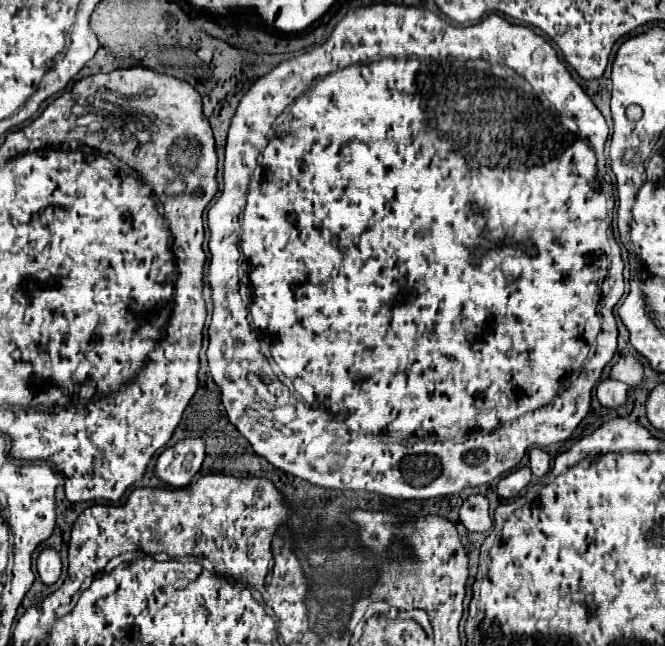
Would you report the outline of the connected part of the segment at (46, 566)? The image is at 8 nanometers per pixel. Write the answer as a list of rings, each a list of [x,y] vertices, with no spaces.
[[[45,548],[41,550],[39,558],[37,558],[37,572],[43,580],[43,584],[51,586],[59,580],[61,576],[61,558],[59,558],[59,552],[53,550],[53,548]]]

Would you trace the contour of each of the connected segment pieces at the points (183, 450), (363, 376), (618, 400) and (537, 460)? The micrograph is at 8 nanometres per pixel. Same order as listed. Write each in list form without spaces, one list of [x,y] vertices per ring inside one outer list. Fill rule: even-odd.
[[[185,438],[175,446],[163,450],[157,458],[155,474],[173,488],[183,488],[191,482],[205,460],[205,440],[203,438]]]
[[[371,4],[371,6],[363,6],[363,8],[351,8],[345,14],[345,18],[335,26],[335,30],[331,32],[327,42],[315,46],[311,52],[305,52],[305,54],[295,56],[291,60],[283,60],[271,72],[257,78],[253,82],[253,86],[241,98],[241,102],[237,106],[237,112],[231,118],[231,128],[229,128],[227,146],[225,146],[225,164],[223,164],[225,188],[223,188],[223,194],[217,198],[217,202],[209,208],[209,216],[207,216],[209,218],[209,230],[211,230],[211,240],[209,240],[211,262],[209,262],[207,282],[209,282],[211,290],[213,290],[213,296],[211,296],[213,298],[213,316],[211,316],[211,326],[209,326],[209,348],[207,348],[209,374],[213,376],[215,384],[221,390],[221,400],[223,400],[223,406],[227,410],[227,416],[229,416],[231,424],[249,440],[255,454],[263,456],[275,468],[281,468],[283,472],[289,472],[289,474],[293,474],[293,476],[297,476],[301,480],[307,480],[312,485],[336,490],[365,490],[365,492],[375,492],[375,494],[381,494],[381,496],[403,498],[403,500],[423,500],[423,498],[457,494],[457,492],[461,492],[463,488],[469,488],[469,486],[489,484],[491,480],[495,480],[503,472],[515,468],[521,462],[527,448],[531,448],[531,446],[551,446],[551,444],[571,436],[571,432],[577,428],[577,424],[583,420],[583,416],[589,410],[593,386],[599,382],[605,364],[613,358],[613,354],[617,350],[617,324],[615,324],[613,308],[619,302],[619,298],[623,296],[623,258],[621,258],[621,248],[615,242],[613,230],[611,229],[614,216],[611,178],[607,174],[606,168],[603,170],[597,168],[597,158],[603,160],[603,146],[605,146],[607,134],[609,134],[607,122],[605,122],[603,114],[597,110],[597,106],[591,104],[591,98],[583,92],[583,88],[571,78],[565,64],[557,58],[555,48],[549,42],[545,42],[543,36],[535,34],[527,26],[519,26],[522,22],[507,16],[507,14],[494,13],[498,14],[489,14],[483,20],[475,22],[473,26],[453,26],[453,24],[447,24],[445,20],[441,20],[437,14],[433,14],[433,12],[425,10],[425,8],[417,8],[417,6]],[[280,408],[282,411],[289,408],[290,411],[293,411],[293,415],[276,414],[276,411]]]
[[[607,378],[607,380],[601,380],[597,384],[597,398],[603,406],[607,408],[617,408],[621,404],[625,404],[627,400],[627,384],[621,382],[621,380],[613,380],[613,378]]]
[[[531,448],[529,452],[529,468],[535,476],[543,476],[549,472],[549,454],[545,450],[539,450],[539,448]]]

